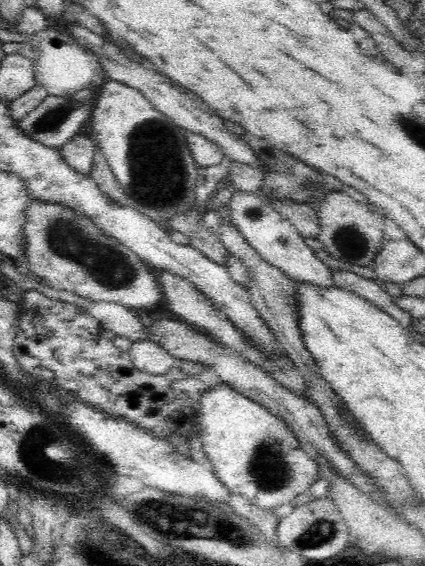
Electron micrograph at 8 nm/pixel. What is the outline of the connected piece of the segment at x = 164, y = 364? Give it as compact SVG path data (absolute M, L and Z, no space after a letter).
M149 340L134 342L128 353L133 364L144 373L164 375L175 367L175 357L158 346L156 342Z

